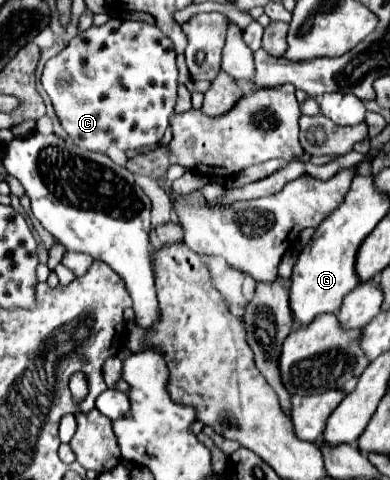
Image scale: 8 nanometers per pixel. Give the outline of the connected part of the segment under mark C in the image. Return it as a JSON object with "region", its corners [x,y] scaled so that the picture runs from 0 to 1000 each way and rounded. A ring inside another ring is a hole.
{"region":[[[287,38],[267,54],[231,54],[190,75],[149,117],[118,129],[103,171],[133,208],[164,275],[195,304],[236,317],[272,317],[287,300],[318,317],[390,304],[415,292],[451,221],[456,142],[446,92],[395,50]]]}

